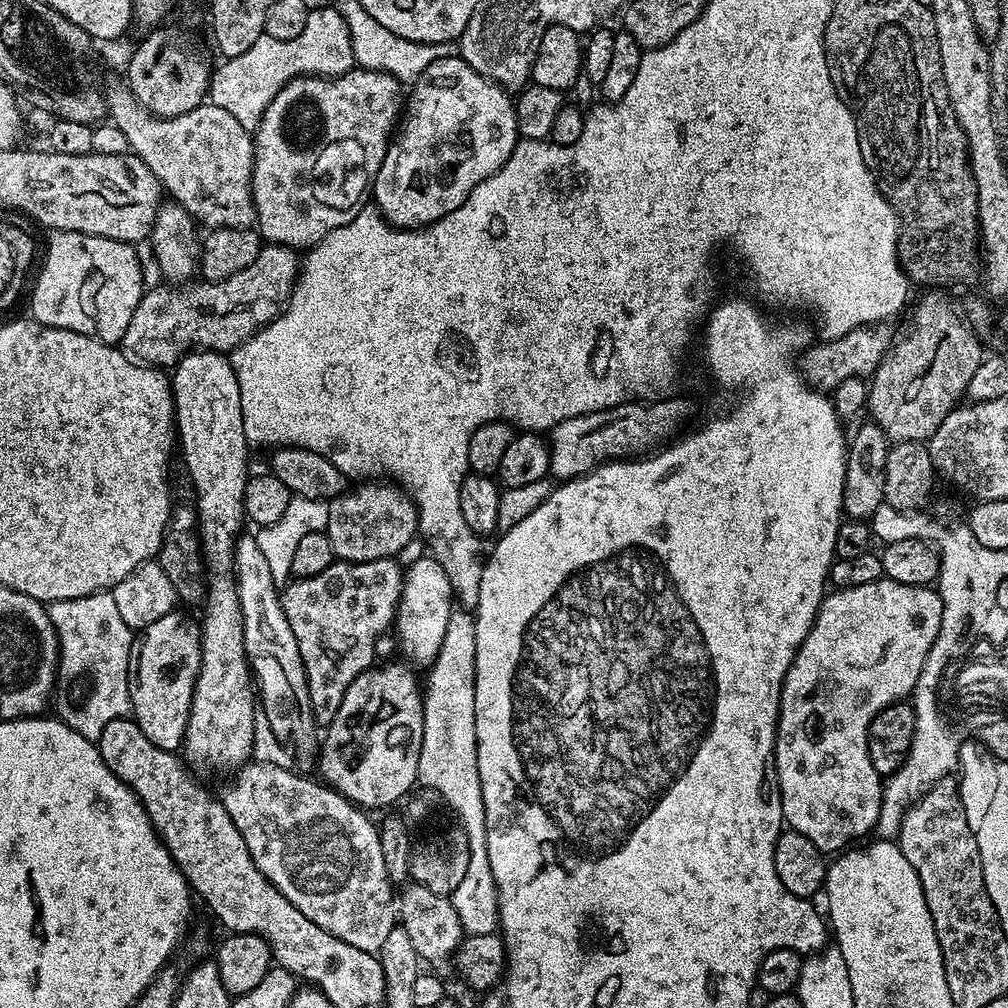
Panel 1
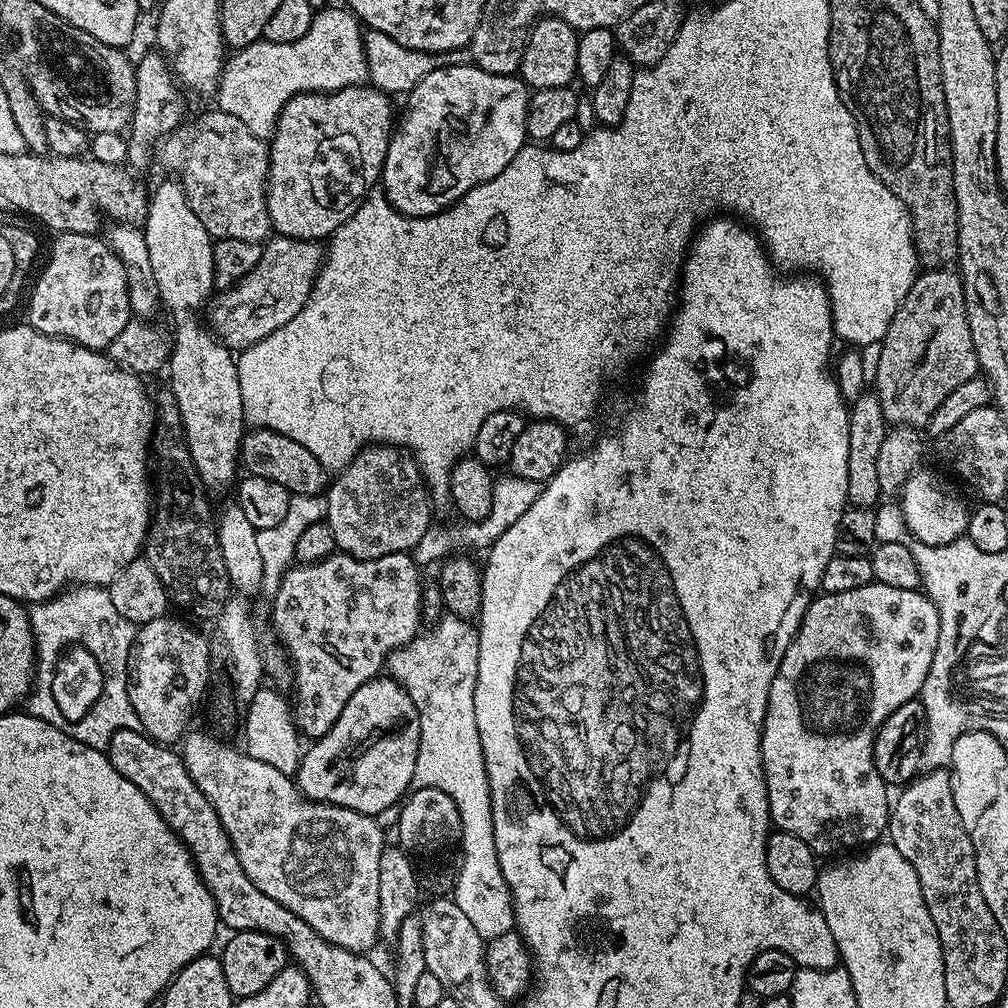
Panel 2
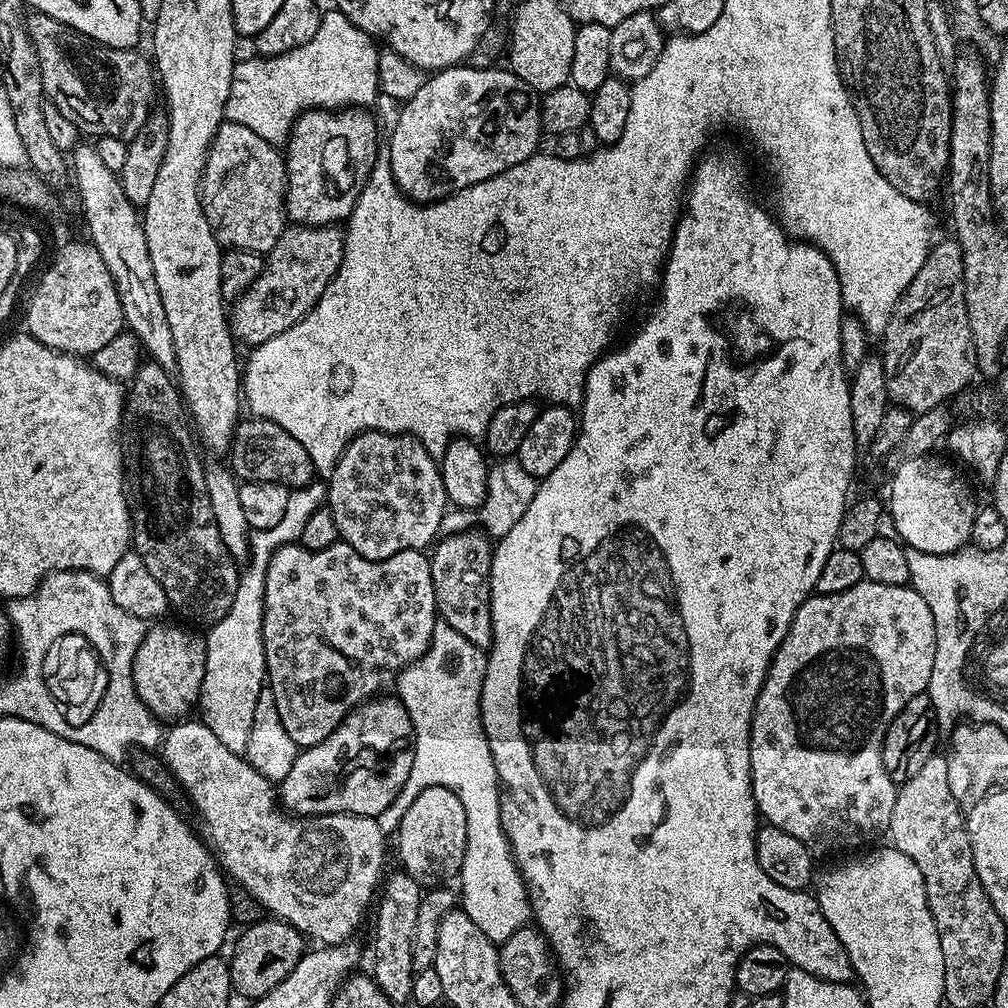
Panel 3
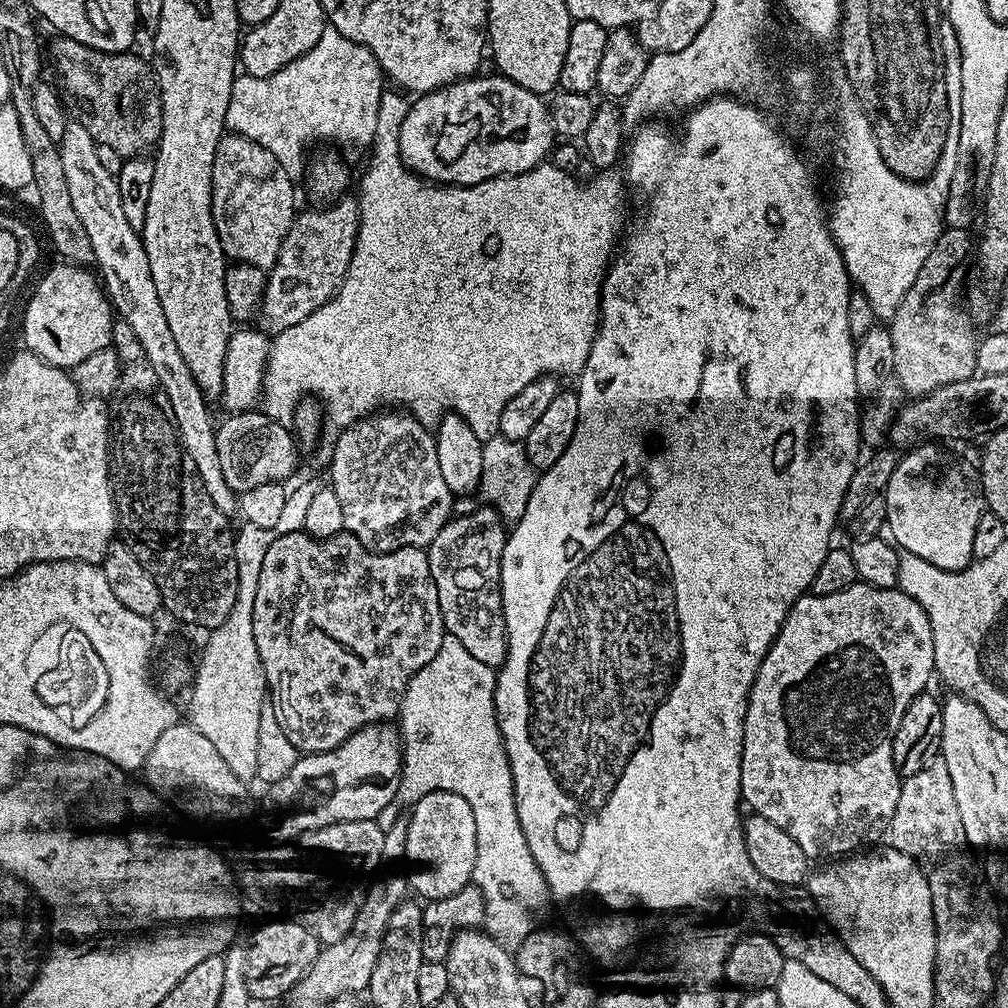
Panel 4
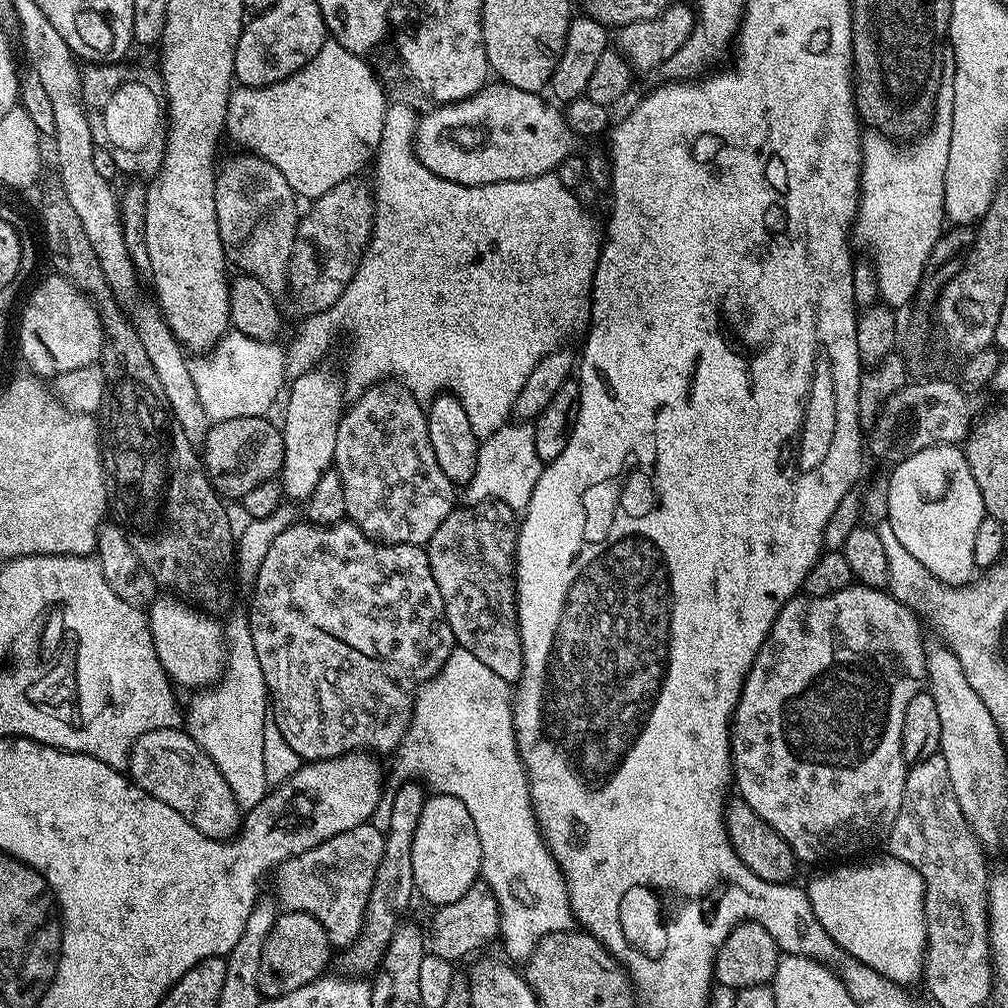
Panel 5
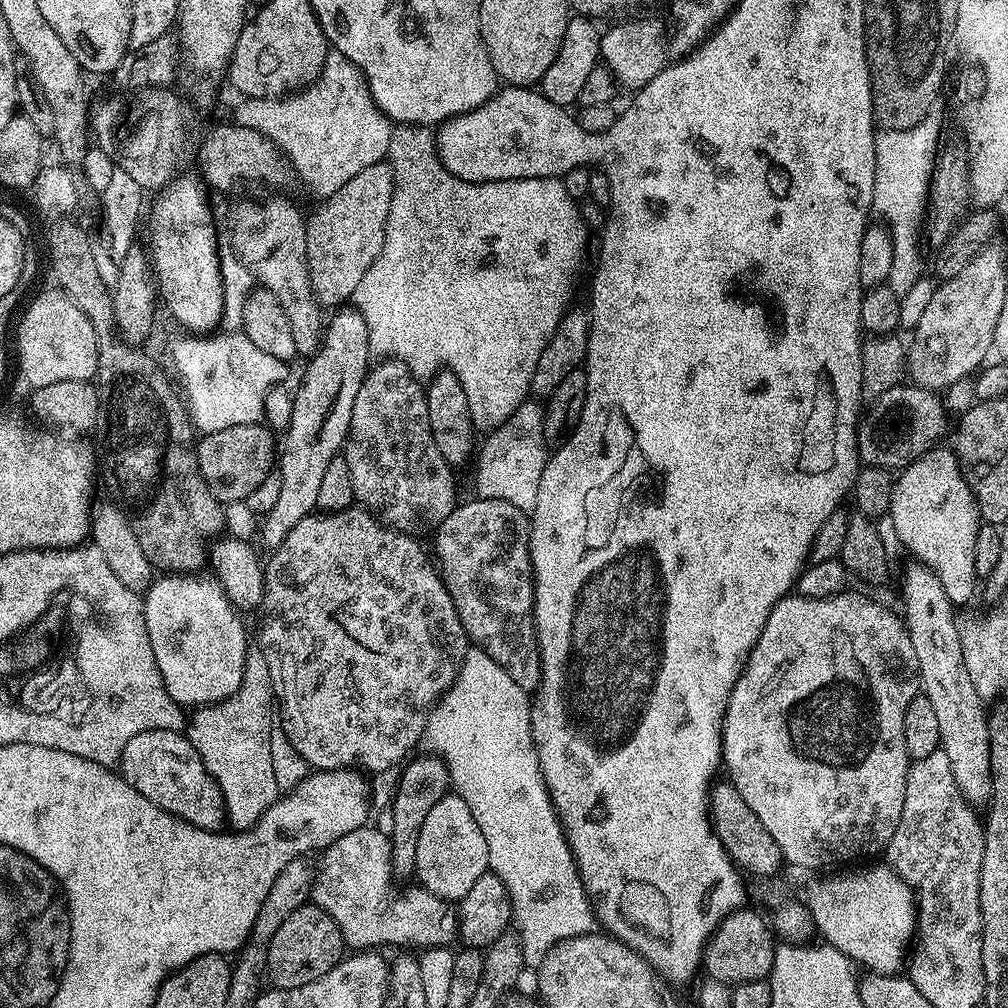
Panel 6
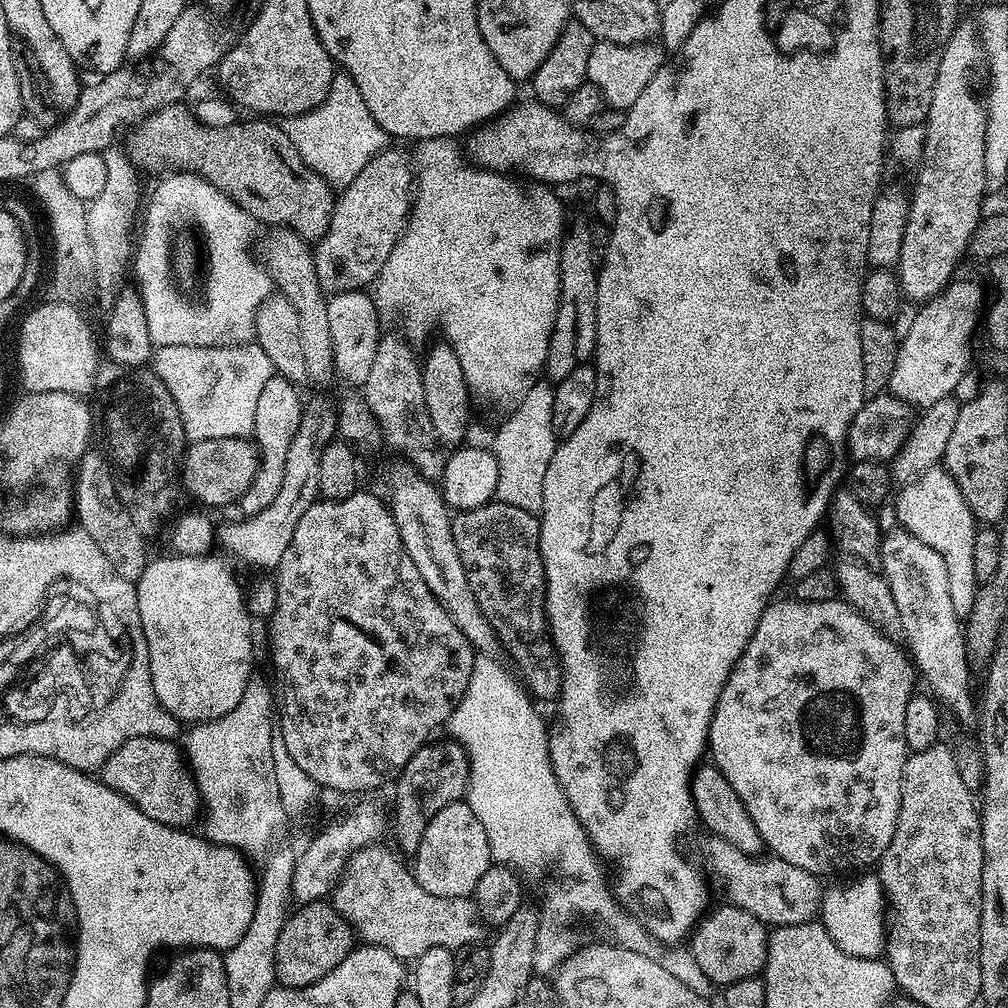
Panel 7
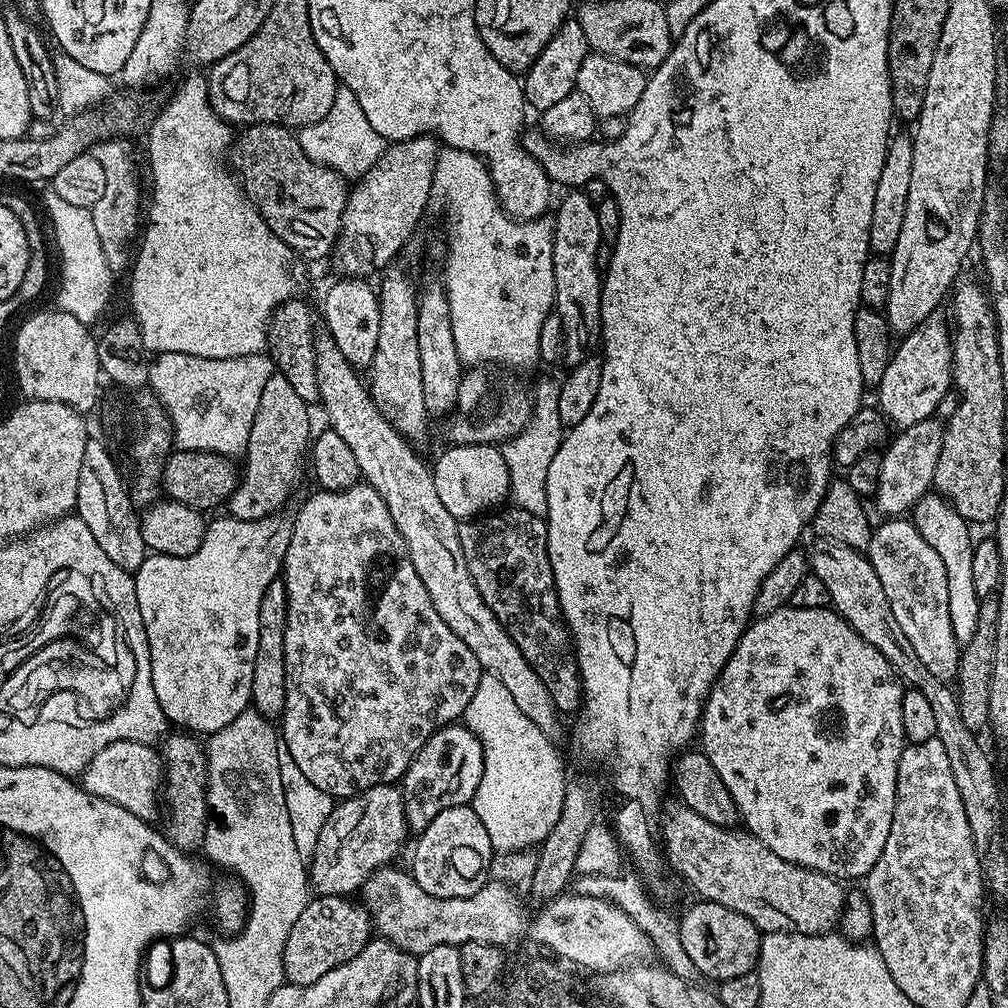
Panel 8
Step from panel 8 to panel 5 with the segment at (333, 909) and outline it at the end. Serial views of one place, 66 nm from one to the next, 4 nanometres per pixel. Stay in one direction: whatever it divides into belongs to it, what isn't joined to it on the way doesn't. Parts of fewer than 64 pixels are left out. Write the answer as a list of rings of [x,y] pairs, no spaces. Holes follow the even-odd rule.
[[[281,911],[276,917],[273,928],[270,930],[265,944],[262,946],[261,965],[258,966],[257,986],[261,997],[271,998],[290,994],[290,990],[298,990],[310,982],[320,979],[325,975],[328,959],[334,955],[334,949],[328,935],[322,925],[310,914],[305,912],[285,912]]]

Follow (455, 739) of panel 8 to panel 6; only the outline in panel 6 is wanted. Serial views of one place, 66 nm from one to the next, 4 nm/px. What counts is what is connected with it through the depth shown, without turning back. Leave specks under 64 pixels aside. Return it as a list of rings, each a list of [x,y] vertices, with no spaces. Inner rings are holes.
[[[435,754],[425,755],[412,761],[400,776],[396,784],[396,797],[392,800],[392,874],[393,877],[411,877],[416,870],[416,851],[418,850],[418,834],[422,830],[422,822],[426,822],[426,814],[446,795],[450,788],[448,768]]]

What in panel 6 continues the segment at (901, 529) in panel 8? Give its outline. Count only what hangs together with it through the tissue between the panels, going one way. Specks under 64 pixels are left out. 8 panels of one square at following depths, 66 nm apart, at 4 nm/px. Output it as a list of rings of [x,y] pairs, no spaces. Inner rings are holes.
[[[915,565],[904,576],[902,592],[906,612],[904,621],[918,658],[921,691],[933,703],[940,747],[950,758],[950,768],[954,770],[962,794],[969,804],[984,806],[992,799],[992,754],[986,702],[967,673],[956,617],[952,614],[953,601],[931,568]]]

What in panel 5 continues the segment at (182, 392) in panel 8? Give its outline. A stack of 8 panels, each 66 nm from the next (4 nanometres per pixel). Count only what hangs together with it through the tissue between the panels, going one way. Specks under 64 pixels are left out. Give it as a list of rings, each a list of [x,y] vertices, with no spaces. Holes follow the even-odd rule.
[[[229,330],[211,349],[210,355],[204,358],[209,360],[192,364],[194,386],[198,386],[198,398],[209,421],[254,418],[271,413],[272,403],[281,399],[286,388],[286,352],[278,345],[271,340],[250,338],[241,332]]]

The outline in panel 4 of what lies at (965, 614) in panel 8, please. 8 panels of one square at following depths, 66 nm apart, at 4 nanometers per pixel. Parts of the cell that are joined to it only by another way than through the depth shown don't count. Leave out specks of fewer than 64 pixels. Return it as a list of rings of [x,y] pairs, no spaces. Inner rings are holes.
[[[924,442],[903,453],[882,493],[888,519],[886,532],[897,549],[918,554],[943,572],[961,572],[974,559],[974,530],[986,505],[977,473],[944,448]]]

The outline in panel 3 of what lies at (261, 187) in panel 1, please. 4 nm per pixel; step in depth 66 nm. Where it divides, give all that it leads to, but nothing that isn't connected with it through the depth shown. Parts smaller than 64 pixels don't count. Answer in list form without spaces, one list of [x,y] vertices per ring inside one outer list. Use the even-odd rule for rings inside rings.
[[[313,110],[296,119],[291,135],[300,136],[300,140],[293,139],[287,145],[288,152],[286,148],[288,187],[284,193],[286,216],[293,225],[336,226],[347,221],[378,155],[376,132],[378,121],[368,110]]]

